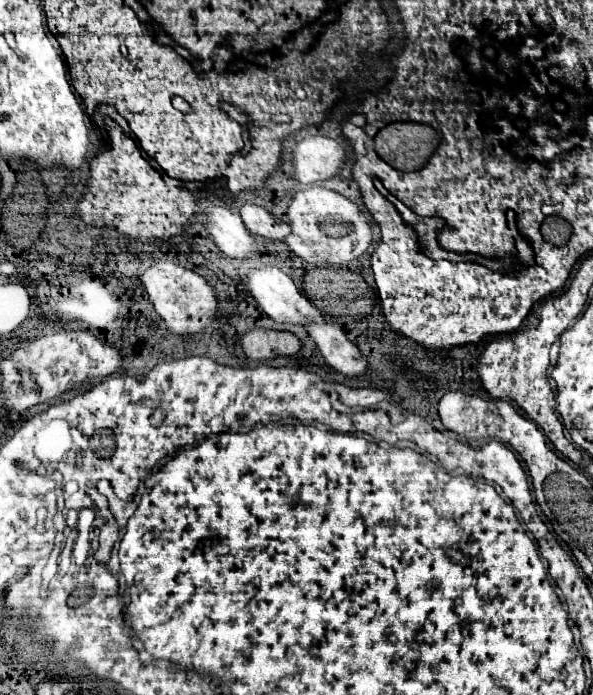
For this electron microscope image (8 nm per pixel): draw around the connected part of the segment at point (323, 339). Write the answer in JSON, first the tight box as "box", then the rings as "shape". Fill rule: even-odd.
{"box":[307,322,369,378],"shape":[[[331,322],[309,324],[307,332],[319,346],[327,364],[333,366],[337,372],[357,378],[369,370],[367,358],[359,352],[359,348],[351,340],[347,340],[341,326]]]}

